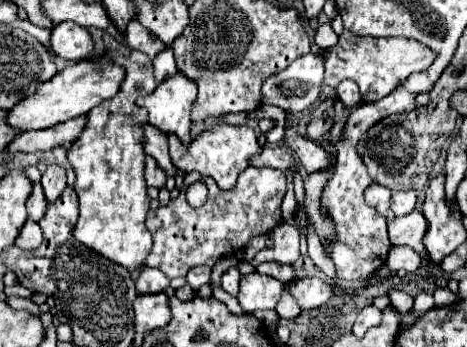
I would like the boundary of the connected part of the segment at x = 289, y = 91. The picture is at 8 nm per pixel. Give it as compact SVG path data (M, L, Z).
M309 53L287 69L271 75L261 87L263 103L275 105L283 111L305 111L319 97L323 83L323 55Z

